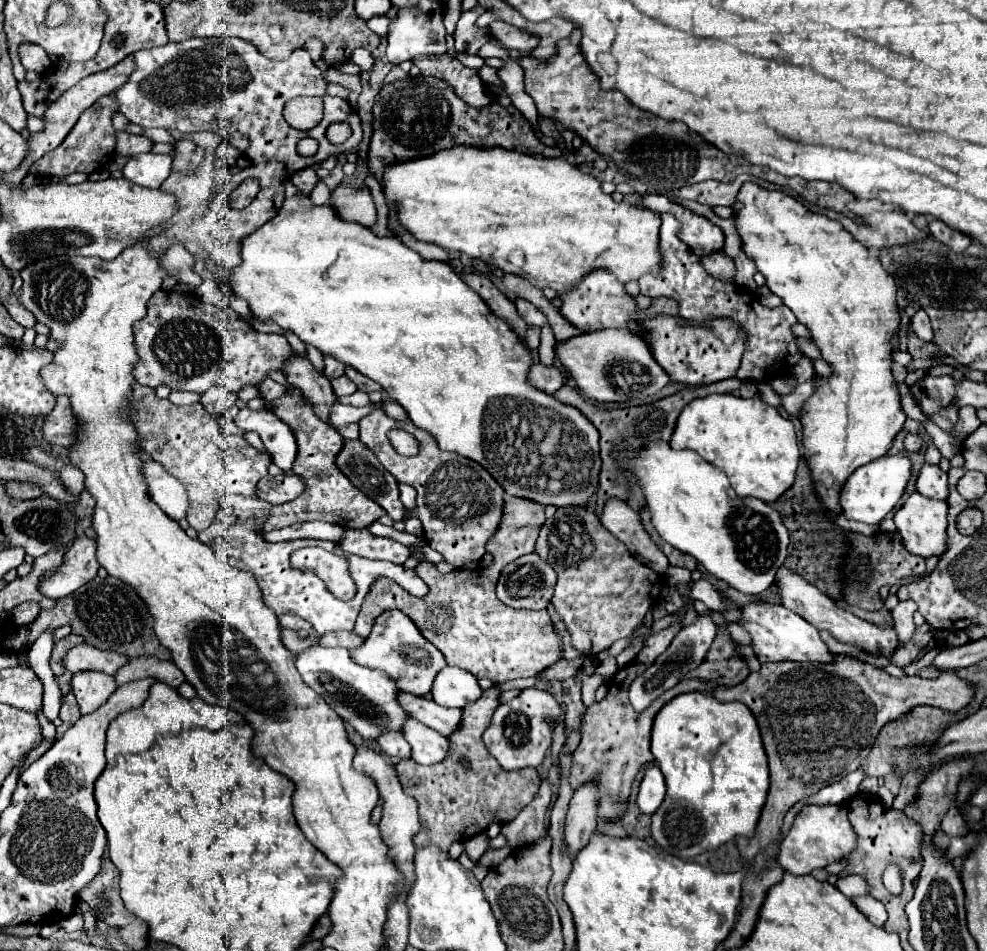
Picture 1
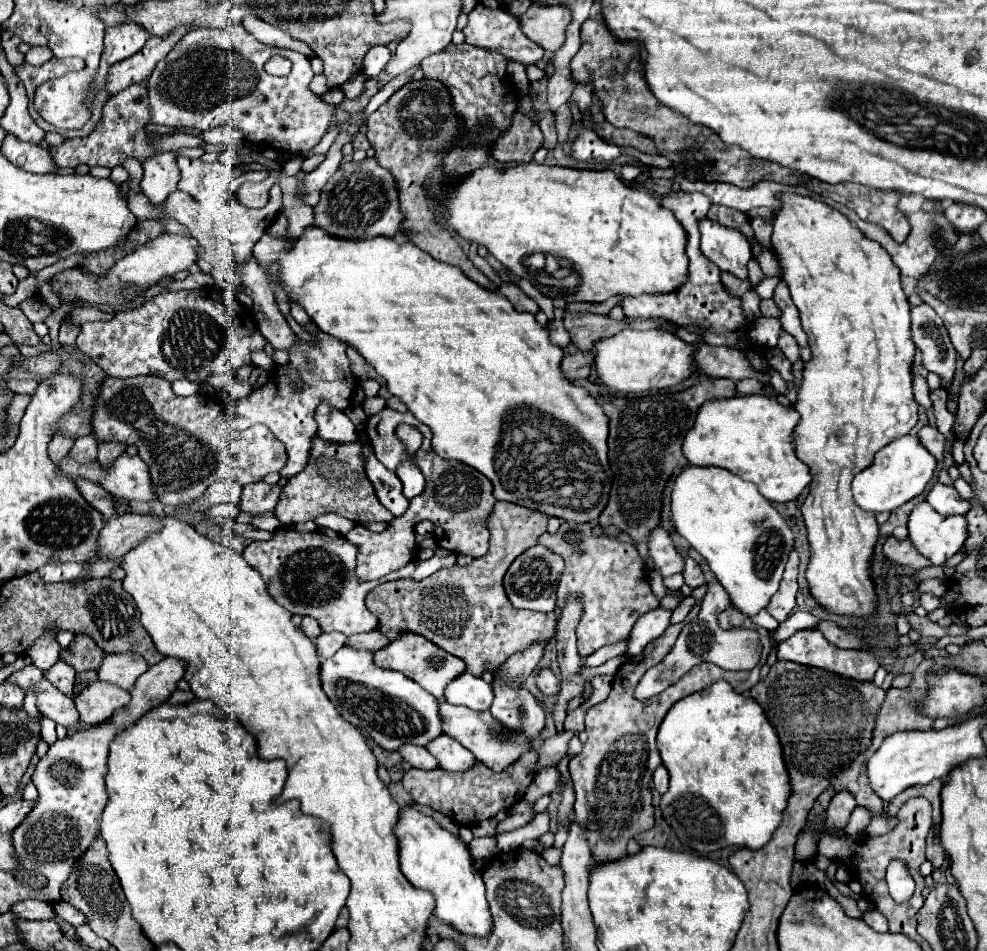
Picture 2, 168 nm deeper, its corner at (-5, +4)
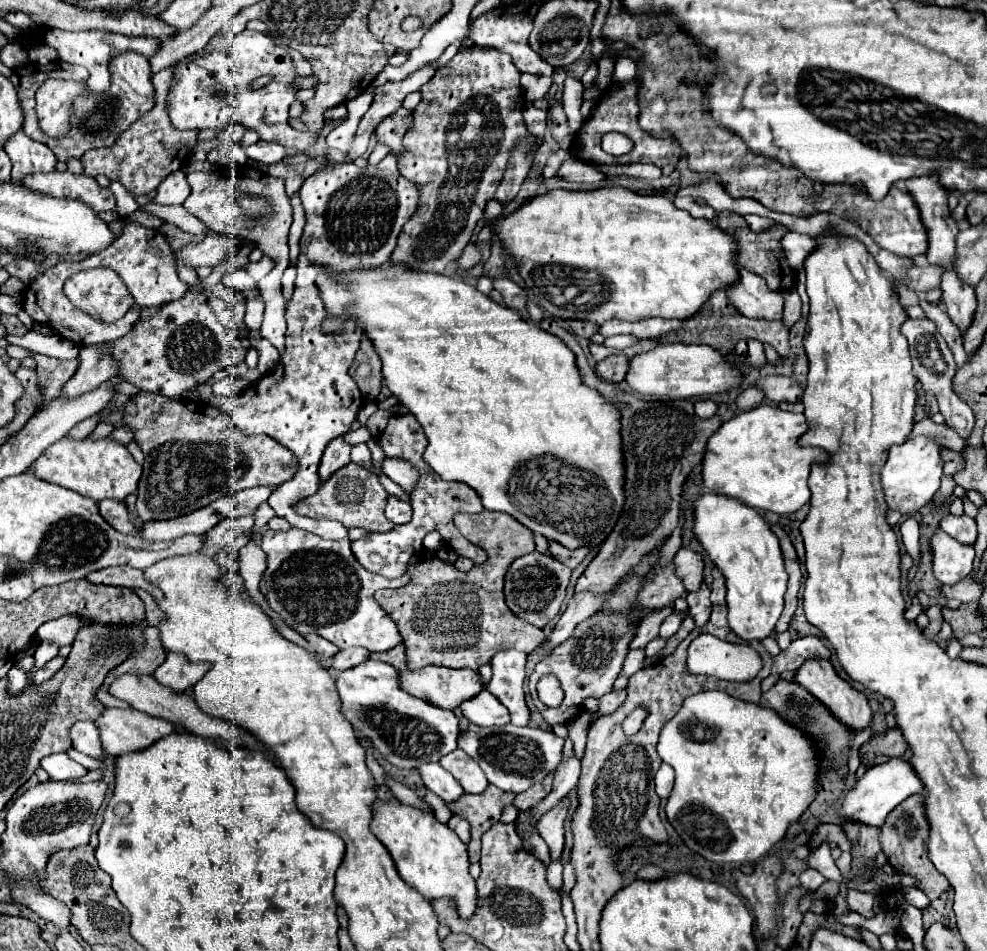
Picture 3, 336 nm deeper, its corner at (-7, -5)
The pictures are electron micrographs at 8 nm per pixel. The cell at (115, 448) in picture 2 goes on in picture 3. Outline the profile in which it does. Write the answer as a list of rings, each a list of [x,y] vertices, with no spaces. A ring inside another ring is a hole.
[[[117,427],[111,435],[109,435],[109,439],[113,439],[115,443],[119,443],[119,445],[129,445],[131,443],[131,437],[133,433],[127,429],[127,427]]]

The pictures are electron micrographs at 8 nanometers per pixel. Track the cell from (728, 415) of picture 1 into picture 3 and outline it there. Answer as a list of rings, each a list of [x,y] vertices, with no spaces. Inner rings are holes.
[[[759,405],[751,411],[739,413],[727,423],[723,423],[709,439],[703,455],[703,485],[711,491],[725,493],[731,497],[737,497],[745,501],[747,505],[753,505],[755,509],[761,511],[773,511],[779,515],[793,513],[799,507],[803,507],[809,501],[809,465],[813,461],[825,461],[827,455],[825,451],[813,449],[813,447],[799,447],[797,439],[805,431],[805,415],[803,413],[789,413],[781,411],[779,407],[773,405]]]

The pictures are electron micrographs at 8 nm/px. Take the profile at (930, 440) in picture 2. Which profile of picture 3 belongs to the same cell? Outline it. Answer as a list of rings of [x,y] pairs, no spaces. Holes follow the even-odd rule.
[[[941,449],[941,459],[945,463],[945,475],[955,475],[961,469],[961,457],[957,451],[951,449]]]

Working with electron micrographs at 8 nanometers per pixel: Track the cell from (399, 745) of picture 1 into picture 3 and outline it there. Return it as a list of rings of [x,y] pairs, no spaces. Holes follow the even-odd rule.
[[[439,763],[419,765],[417,771],[419,771],[425,787],[431,789],[433,793],[437,793],[443,801],[455,801],[463,793],[463,789],[455,781],[455,777],[451,773],[447,773]]]

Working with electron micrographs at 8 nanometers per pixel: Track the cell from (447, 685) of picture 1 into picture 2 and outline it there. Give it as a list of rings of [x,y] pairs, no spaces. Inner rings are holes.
[[[465,672],[445,688],[445,700],[457,706],[467,706],[475,712],[485,712],[491,708],[493,686],[487,684],[483,678]]]

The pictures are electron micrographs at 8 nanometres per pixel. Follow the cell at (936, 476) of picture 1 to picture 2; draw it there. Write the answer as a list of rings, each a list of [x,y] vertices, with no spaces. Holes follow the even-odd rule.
[[[935,484],[933,490],[929,492],[927,496],[927,502],[943,516],[955,516],[955,514],[961,514],[965,516],[971,508],[969,502],[961,500],[961,496],[957,494],[955,488],[949,488],[949,486],[943,486],[943,484]]]

